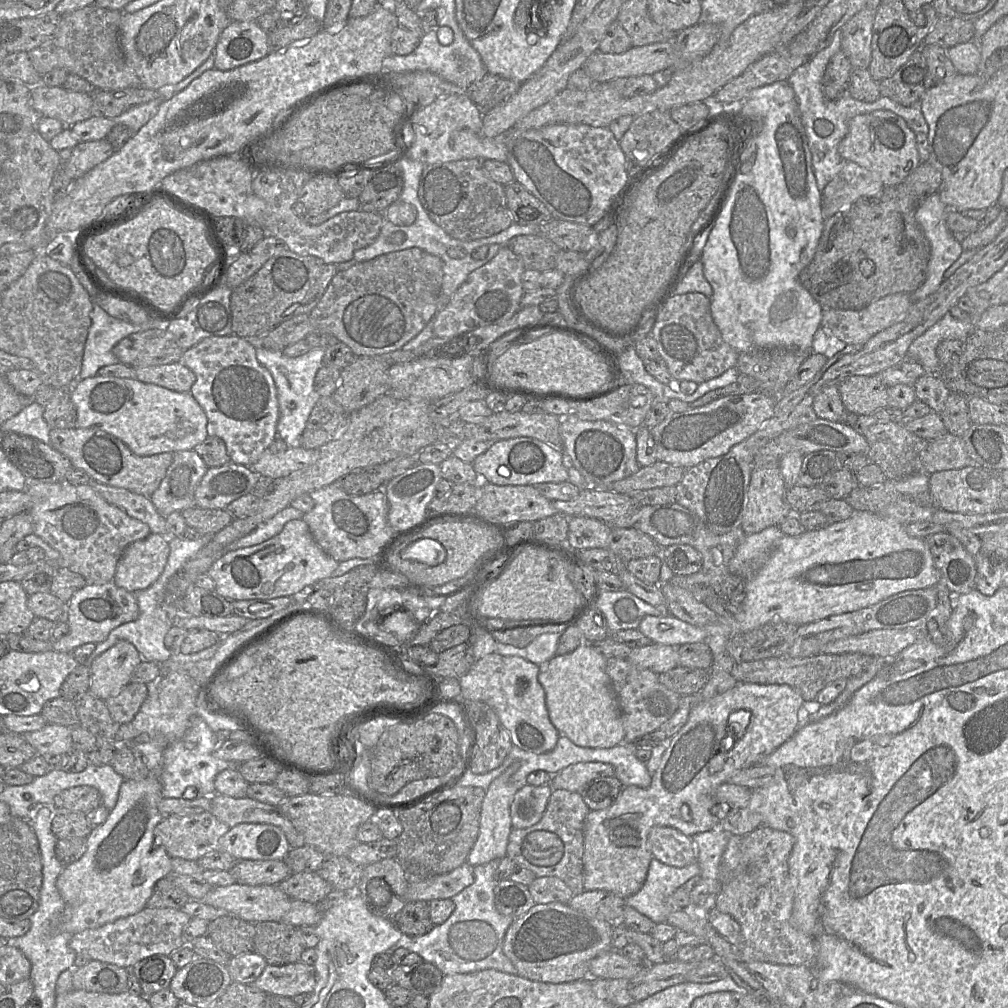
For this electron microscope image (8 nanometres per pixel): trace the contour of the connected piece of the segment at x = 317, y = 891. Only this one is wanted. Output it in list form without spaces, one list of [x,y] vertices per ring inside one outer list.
[[[318,872],[291,873],[278,886],[292,900],[312,904],[319,903],[332,889]]]

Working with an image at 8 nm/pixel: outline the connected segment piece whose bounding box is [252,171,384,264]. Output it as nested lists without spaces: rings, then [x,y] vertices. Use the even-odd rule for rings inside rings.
[[[263,171],[253,175],[252,190],[255,195],[265,201],[267,206],[268,235],[282,240],[288,250],[299,255],[311,255],[322,259],[325,263],[337,264],[353,259],[354,252],[372,244],[379,235],[384,213],[366,212],[363,210],[342,212],[319,225],[310,225],[293,212],[293,205],[298,201],[297,189],[289,173],[279,171]]]

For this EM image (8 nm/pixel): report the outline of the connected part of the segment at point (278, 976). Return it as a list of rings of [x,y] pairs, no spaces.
[[[300,960],[281,966],[267,964],[252,985],[268,995],[293,998],[299,994],[311,994],[315,989],[314,965]]]

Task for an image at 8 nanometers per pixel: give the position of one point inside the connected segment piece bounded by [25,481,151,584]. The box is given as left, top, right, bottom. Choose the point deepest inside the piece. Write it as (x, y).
(90, 534)

